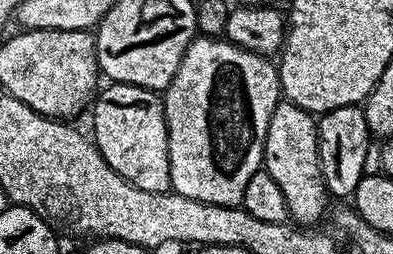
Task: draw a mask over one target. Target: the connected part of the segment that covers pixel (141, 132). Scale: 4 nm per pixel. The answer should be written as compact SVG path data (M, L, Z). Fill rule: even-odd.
M110 82L97 93L93 108L92 139L104 162L108 162L108 166L112 166L120 178L140 190L171 191L170 151L163 97L153 88Z

